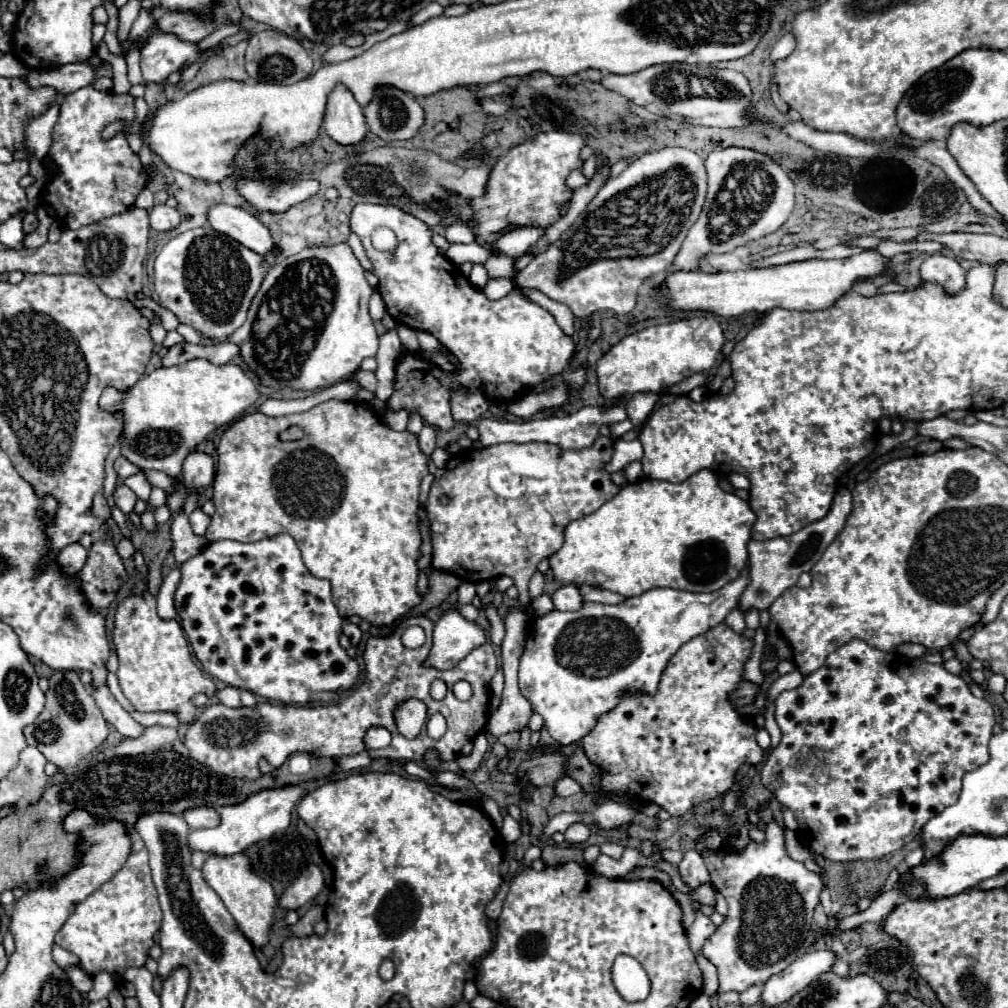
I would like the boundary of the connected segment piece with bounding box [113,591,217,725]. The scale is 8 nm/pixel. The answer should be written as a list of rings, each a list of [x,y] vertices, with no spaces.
[[[143,591],[139,595],[129,595],[117,605],[115,613],[115,631],[113,631],[113,643],[119,657],[119,687],[123,695],[131,701],[131,705],[137,711],[169,711],[179,717],[181,725],[191,725],[199,713],[199,709],[193,705],[193,697],[197,693],[215,693],[217,687],[209,675],[205,675],[193,661],[193,655],[189,651],[189,643],[185,637],[185,631],[181,629],[177,619],[161,619],[157,615],[157,599]]]

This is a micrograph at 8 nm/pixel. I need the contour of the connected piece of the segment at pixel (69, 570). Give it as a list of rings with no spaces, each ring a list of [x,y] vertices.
[[[79,543],[67,545],[57,555],[57,563],[61,565],[61,569],[63,569],[65,575],[77,575],[81,571],[81,567],[83,567],[85,561],[87,561],[87,551]]]

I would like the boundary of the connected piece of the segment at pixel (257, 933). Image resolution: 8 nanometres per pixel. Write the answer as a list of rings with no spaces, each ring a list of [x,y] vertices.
[[[243,853],[231,855],[231,859],[207,859],[201,869],[207,885],[221,897],[227,911],[233,915],[233,919],[239,923],[241,931],[247,935],[247,939],[255,947],[263,947],[269,941],[269,931],[275,915],[275,893],[269,883],[263,883],[251,867],[247,867],[247,859],[243,859]]]

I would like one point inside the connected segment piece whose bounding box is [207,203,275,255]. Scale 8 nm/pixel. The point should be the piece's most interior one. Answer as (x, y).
(241, 225)

